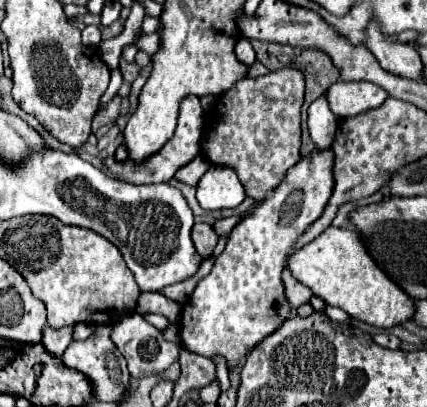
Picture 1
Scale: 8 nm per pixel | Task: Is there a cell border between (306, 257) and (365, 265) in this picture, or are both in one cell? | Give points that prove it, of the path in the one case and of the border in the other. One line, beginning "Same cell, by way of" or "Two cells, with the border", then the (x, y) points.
Same cell, by way of (336, 263)

